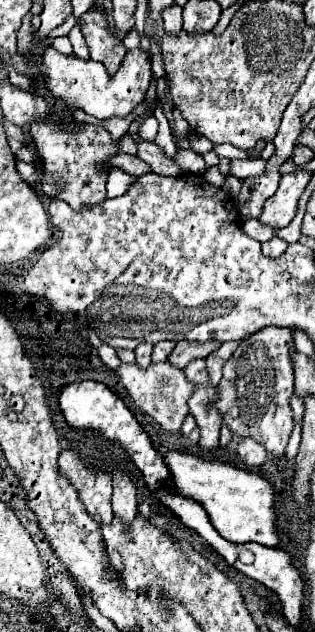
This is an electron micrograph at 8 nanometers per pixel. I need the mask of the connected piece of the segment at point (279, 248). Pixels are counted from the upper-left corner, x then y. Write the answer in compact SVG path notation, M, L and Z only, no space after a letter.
M270 239L266 243L262 243L262 253L268 257L280 257L286 251L288 243L284 243L282 239Z

